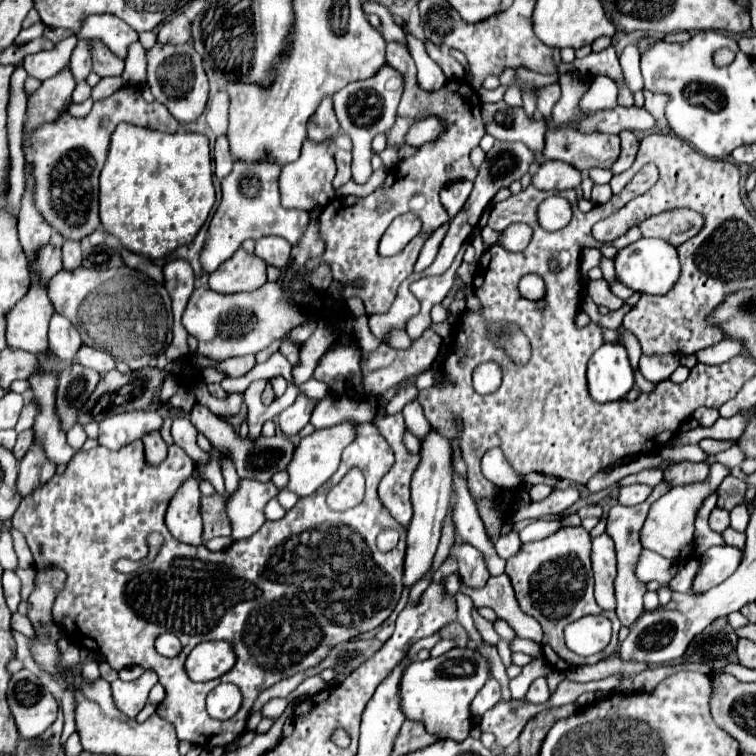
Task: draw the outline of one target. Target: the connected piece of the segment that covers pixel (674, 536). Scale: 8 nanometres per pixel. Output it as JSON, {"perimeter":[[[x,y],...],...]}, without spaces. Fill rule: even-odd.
{"perimeter":[[[717,463],[717,465],[711,465],[709,479],[705,483],[673,487],[669,493],[659,497],[651,505],[647,521],[645,521],[645,525],[641,529],[641,545],[645,549],[651,549],[651,551],[659,553],[661,557],[665,557],[669,561],[675,561],[675,563],[681,563],[683,559],[693,557],[693,551],[695,551],[695,547],[693,547],[693,531],[695,531],[693,521],[695,521],[695,513],[697,513],[699,505],[703,503],[703,499],[707,495],[711,495],[727,475],[729,475],[729,469]]]}

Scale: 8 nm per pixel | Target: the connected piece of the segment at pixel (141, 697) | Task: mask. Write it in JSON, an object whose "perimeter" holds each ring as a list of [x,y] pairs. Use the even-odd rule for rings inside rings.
{"perimeter":[[[149,669],[139,679],[125,683],[125,699],[121,699],[121,713],[125,713],[129,719],[133,719],[137,715],[137,711],[141,711],[141,707],[147,703],[147,695],[157,681],[159,681],[157,673],[153,669]]]}

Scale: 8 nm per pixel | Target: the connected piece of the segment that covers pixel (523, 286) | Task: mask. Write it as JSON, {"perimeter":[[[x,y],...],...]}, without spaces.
{"perimeter":[[[525,275],[519,283],[519,291],[525,299],[541,301],[545,297],[545,283],[539,275]]]}

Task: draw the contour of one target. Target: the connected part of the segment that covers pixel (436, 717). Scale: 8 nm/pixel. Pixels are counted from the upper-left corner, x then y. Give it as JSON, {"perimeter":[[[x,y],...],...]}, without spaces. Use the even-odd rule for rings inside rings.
{"perimeter":[[[451,649],[439,657],[411,661],[401,675],[399,707],[409,721],[421,721],[425,731],[441,739],[461,741],[469,737],[471,713],[469,705],[489,677],[487,661],[471,649]]]}

